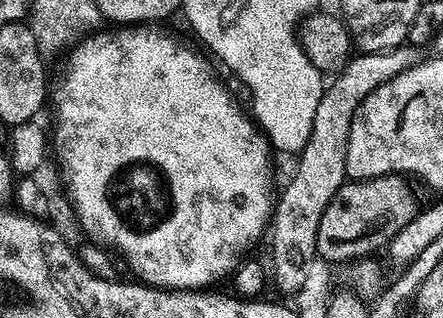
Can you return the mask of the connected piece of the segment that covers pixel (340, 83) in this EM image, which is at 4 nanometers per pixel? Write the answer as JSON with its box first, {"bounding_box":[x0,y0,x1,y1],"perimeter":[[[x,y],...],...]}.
{"bounding_box":[270,43,422,295],"perimeter":[[[405,43],[398,48],[386,53],[360,53],[353,56],[343,70],[336,73],[325,84],[322,99],[318,99],[318,111],[314,111],[314,127],[310,127],[310,139],[306,139],[304,148],[298,154],[300,162],[296,165],[296,174],[288,181],[288,186],[284,189],[284,194],[279,194],[278,200],[274,205],[274,212],[270,222],[270,237],[272,233],[272,269],[274,274],[274,285],[287,295],[293,295],[302,287],[305,282],[306,271],[309,270],[310,263],[317,259],[316,255],[316,232],[318,223],[322,223],[322,215],[334,199],[334,195],[346,183],[346,151],[350,143],[350,127],[354,123],[354,115],[358,111],[360,104],[370,95],[379,85],[394,79],[402,71],[406,71],[411,65],[417,65],[422,59],[422,53],[417,46]]]}

